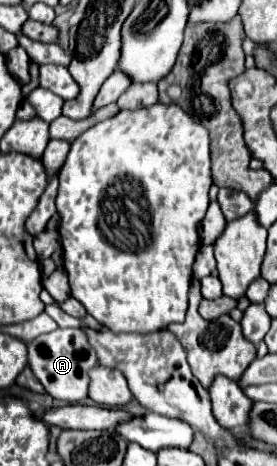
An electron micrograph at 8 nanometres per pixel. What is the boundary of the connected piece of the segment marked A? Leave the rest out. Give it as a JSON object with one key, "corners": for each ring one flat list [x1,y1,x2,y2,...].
{"corners":[[58,328,50,334,42,334,28,342,28,364,36,378,44,384,52,398,66,402,80,402,88,396,88,370,98,362,94,348,88,344,86,334,80,328]]}

